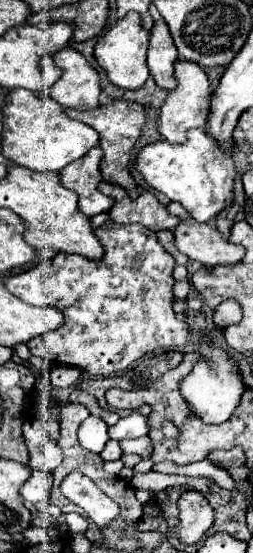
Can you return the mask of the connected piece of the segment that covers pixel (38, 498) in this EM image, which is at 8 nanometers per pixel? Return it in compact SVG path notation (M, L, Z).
M32 470L32 476L22 486L20 494L22 494L22 498L24 498L24 502L28 506L42 508L42 504L50 498L50 488L52 488L52 476L50 476L50 472Z

